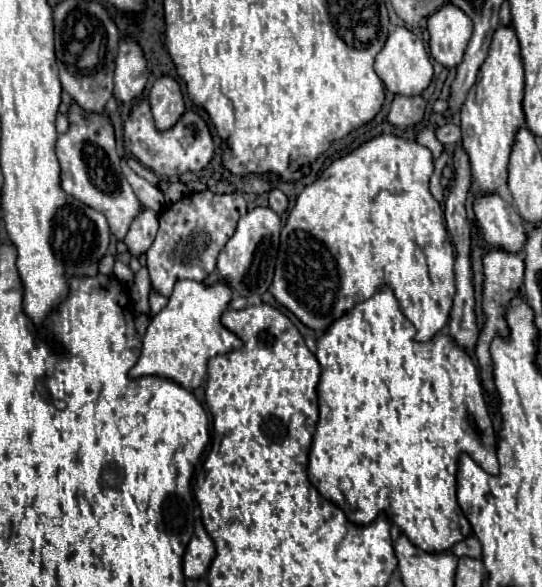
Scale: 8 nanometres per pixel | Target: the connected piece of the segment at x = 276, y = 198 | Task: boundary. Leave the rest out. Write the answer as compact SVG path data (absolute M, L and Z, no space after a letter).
M271 191L269 193L269 207L275 209L275 213L279 213L279 215L285 213L287 205L289 205L289 201L287 201L285 193L281 193L281 191Z

